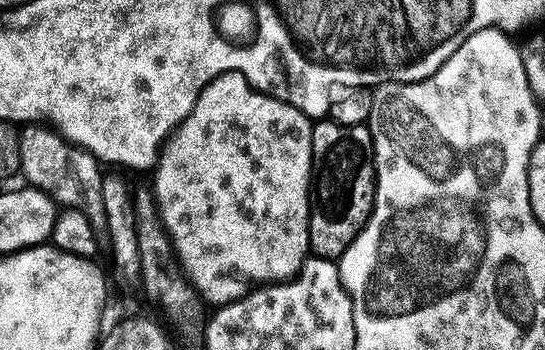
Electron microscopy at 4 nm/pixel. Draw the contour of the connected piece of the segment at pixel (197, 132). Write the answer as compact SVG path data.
M228 72L216 76L200 92L192 112L180 125L171 132L170 137L162 143L158 155L158 165L153 167L154 186L152 193L158 204L158 215L170 234L170 243L178 255L182 265L182 273L186 275L191 287L198 290L214 302L215 307L235 302L250 293L259 284L284 282L297 274L299 267L310 254L310 128L312 122L305 114L301 114L286 98L275 98L273 94L265 94L251 86L250 81L240 72Z

